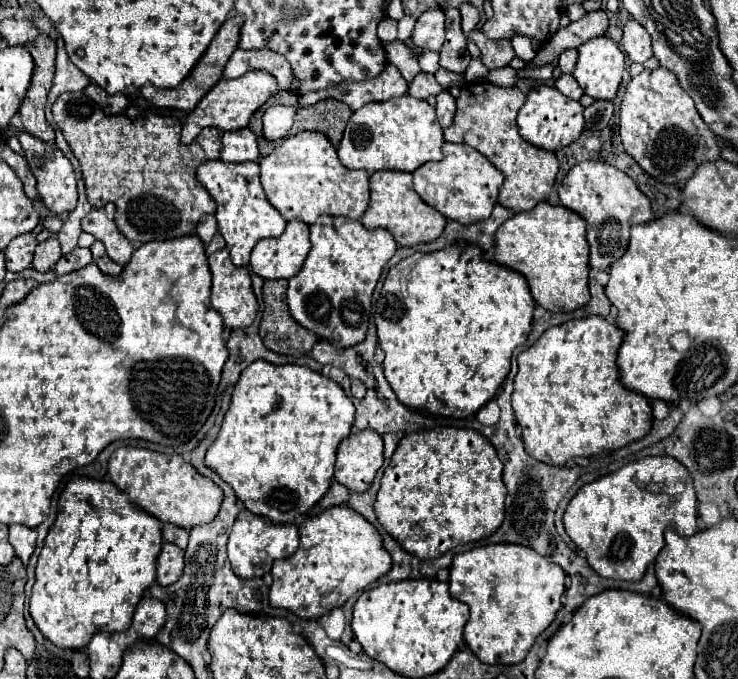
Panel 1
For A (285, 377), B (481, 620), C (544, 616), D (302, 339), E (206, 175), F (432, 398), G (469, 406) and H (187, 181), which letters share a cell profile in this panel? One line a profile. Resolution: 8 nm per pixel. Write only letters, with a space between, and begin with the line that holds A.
A
B C
D
E
F G
H

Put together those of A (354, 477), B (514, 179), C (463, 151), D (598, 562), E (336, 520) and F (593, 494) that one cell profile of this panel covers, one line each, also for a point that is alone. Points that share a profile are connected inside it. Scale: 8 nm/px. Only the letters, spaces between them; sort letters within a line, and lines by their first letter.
A
B
C
D F
E

